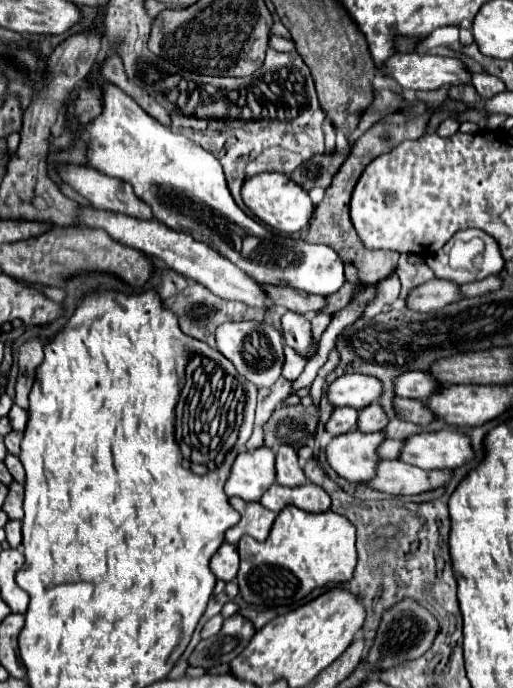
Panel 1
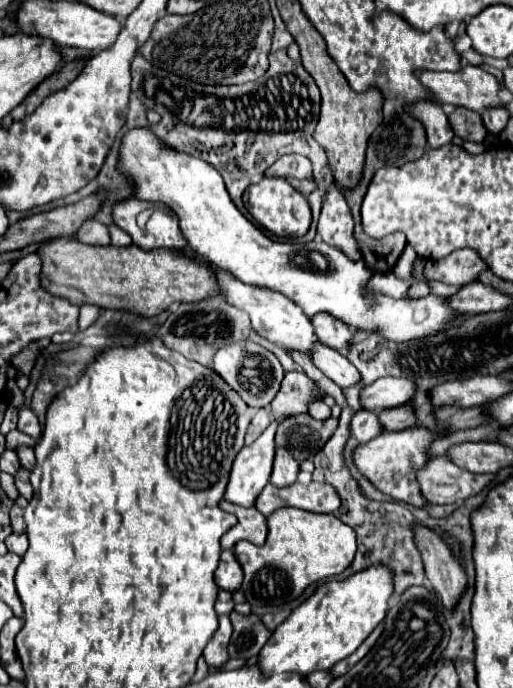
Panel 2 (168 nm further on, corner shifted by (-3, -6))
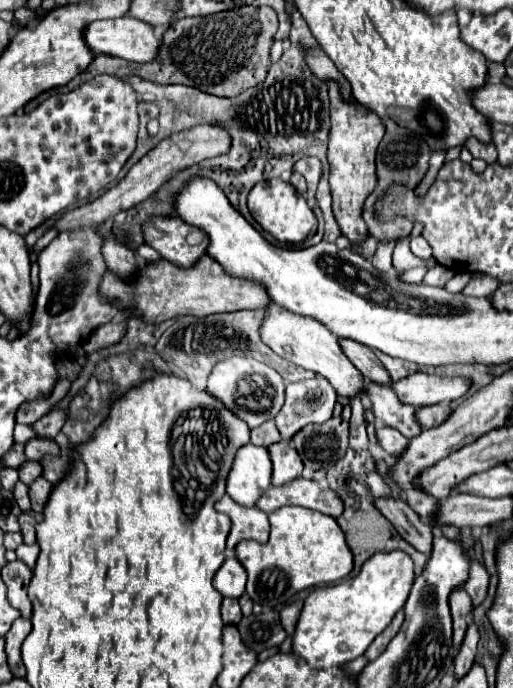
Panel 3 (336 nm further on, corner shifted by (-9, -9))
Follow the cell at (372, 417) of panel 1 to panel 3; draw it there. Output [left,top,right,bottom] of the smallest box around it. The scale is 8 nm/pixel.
[415,404,451,428]

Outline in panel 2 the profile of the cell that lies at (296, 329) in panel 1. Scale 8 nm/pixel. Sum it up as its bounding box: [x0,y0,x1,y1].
[311,343,361,389]

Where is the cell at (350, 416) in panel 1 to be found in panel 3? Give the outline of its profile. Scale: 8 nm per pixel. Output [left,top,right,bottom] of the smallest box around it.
[377,426,407,456]

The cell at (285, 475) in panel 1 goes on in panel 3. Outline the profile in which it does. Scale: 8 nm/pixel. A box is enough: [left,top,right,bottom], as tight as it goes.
[269,442,303,486]

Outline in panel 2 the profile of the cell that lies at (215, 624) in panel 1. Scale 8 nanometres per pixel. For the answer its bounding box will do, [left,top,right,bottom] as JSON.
[203,615,233,669]

